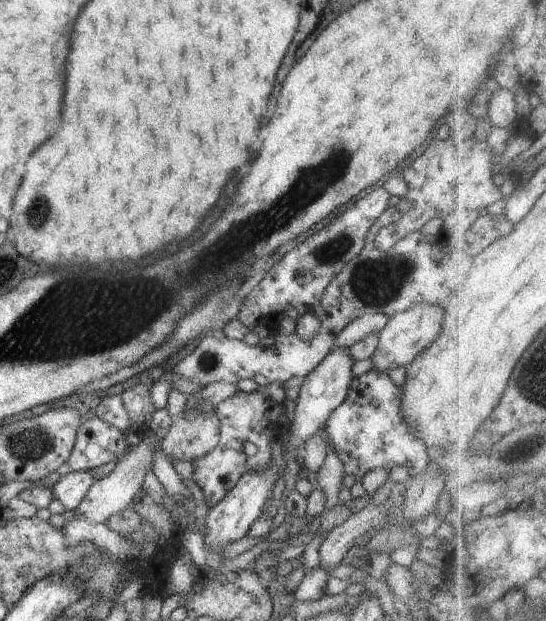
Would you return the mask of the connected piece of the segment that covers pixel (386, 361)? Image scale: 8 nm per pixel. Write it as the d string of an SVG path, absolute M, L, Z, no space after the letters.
M417 304L409 310L405 310L393 317L389 317L387 326L378 334L377 350L371 358L373 360L373 372L387 374L395 370L397 366L407 368L423 350L426 350L439 337L443 329L444 308L437 304Z

